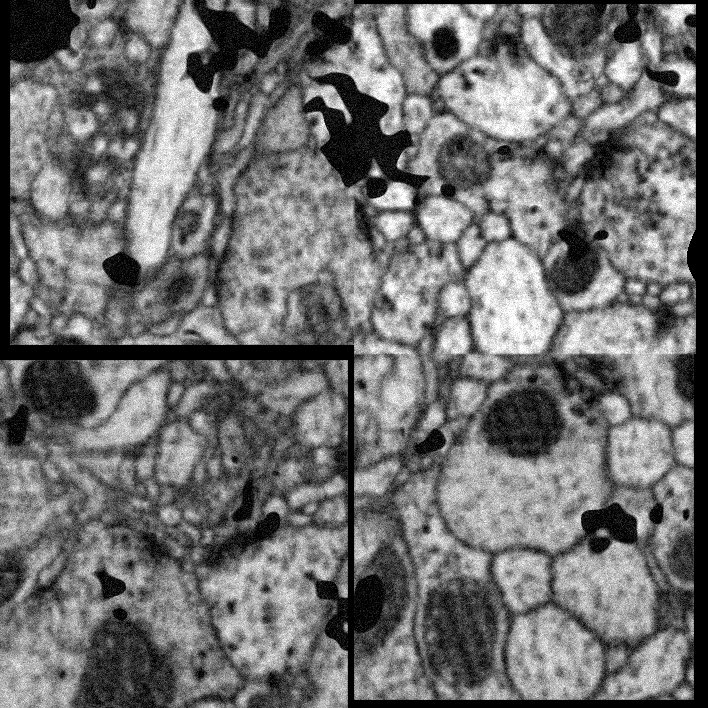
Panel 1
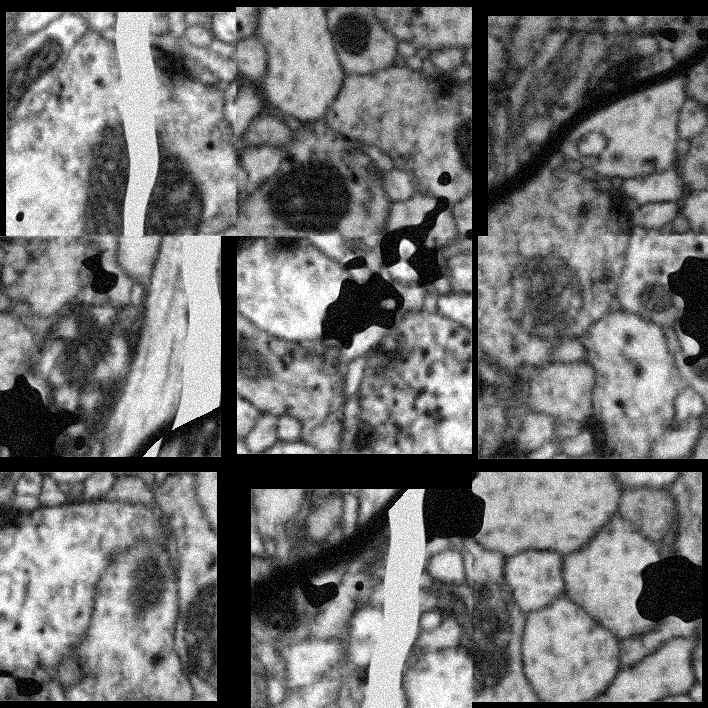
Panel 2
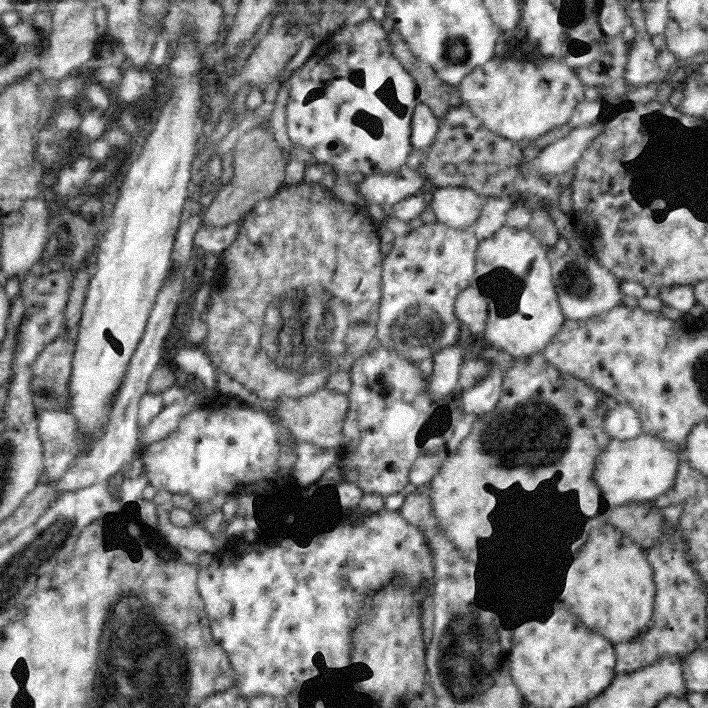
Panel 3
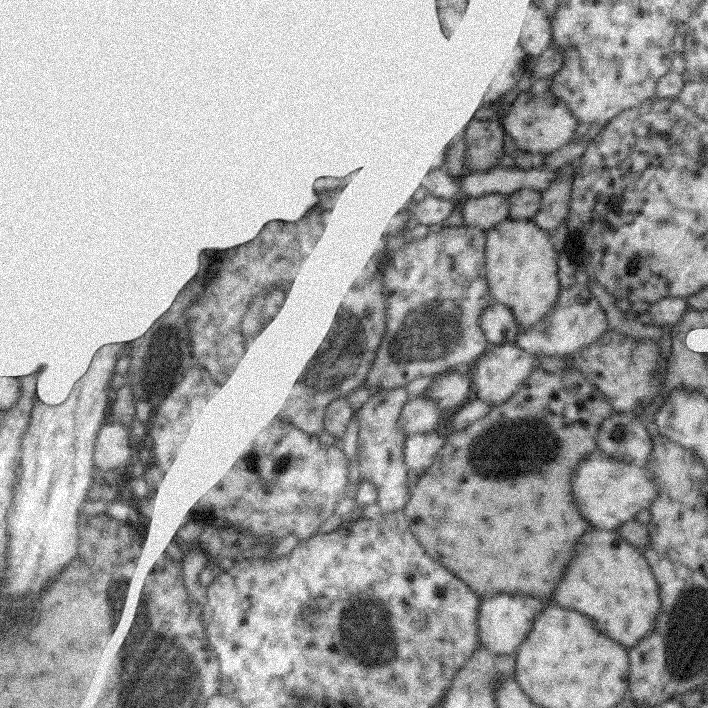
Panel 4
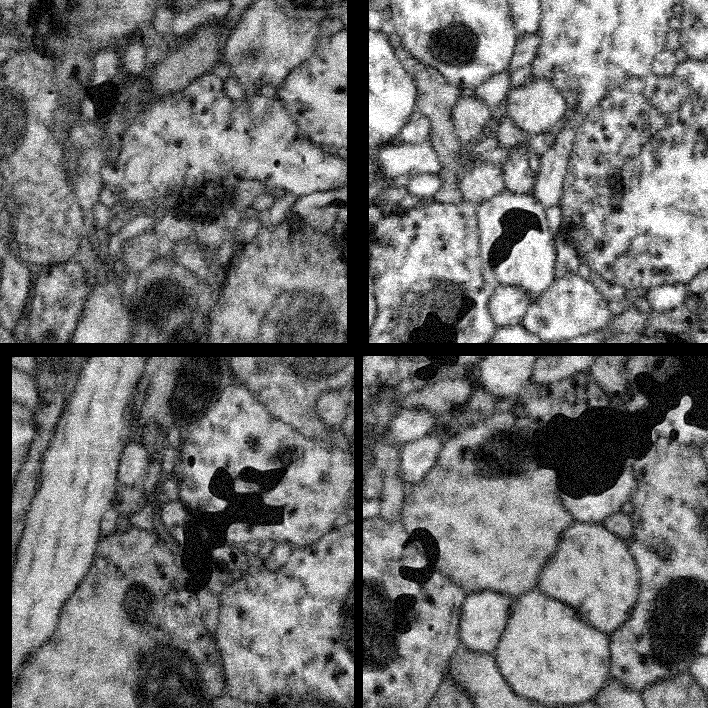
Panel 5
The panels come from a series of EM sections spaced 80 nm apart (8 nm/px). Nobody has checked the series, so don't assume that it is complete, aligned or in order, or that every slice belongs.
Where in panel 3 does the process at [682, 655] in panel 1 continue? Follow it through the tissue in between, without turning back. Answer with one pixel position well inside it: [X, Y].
[624, 707]

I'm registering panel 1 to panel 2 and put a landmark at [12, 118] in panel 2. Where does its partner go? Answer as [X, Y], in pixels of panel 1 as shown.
[15, 598]

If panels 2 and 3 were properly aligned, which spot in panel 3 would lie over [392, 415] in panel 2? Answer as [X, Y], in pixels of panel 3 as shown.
[617, 205]

